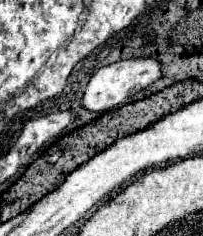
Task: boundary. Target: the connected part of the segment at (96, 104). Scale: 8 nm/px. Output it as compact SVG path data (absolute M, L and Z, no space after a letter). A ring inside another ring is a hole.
M126 59L126 61L118 61L106 67L100 67L92 79L88 81L84 95L82 95L82 107L88 111L96 111L96 113L104 113L110 111L114 107L120 107L124 103L130 101L130 97L142 89L146 89L148 85L156 83L162 77L160 65L154 59Z

